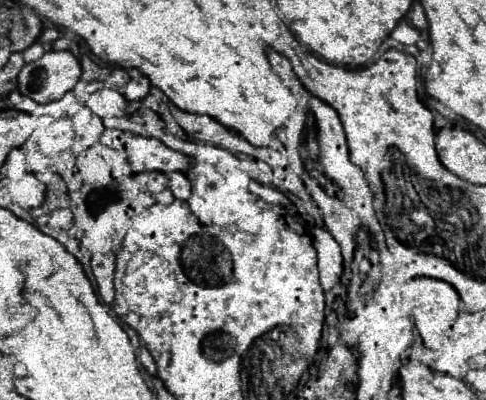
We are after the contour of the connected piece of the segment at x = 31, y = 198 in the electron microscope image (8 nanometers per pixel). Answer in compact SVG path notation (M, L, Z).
M25 175L19 183L13 183L9 187L9 193L13 197L13 203L21 207L37 207L43 201L43 183L37 181L33 175Z

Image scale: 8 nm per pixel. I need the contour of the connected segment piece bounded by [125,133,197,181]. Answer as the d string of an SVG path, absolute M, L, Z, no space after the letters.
M125 133L125 151L129 153L129 163L133 173L167 173L167 171L179 171L187 179L193 181L193 167L195 167L195 157L189 157L185 153L173 151L167 145L163 145L157 139Z

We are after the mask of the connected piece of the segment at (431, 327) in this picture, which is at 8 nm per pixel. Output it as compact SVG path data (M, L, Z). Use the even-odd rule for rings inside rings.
M423 277L423 279L413 279L413 281L405 283L403 297L405 297L405 303L411 305L411 311L413 311L411 321L413 321L413 327L417 329L423 345L431 351L439 351L445 341L445 333L453 327L461 313L461 301L457 297L457 291L453 291L453 287L449 287L449 283Z

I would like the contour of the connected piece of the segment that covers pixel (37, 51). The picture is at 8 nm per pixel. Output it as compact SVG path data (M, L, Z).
M35 41L23 51L23 57L25 57L25 61L37 61L37 59L41 59L43 53L45 53L45 47L39 41Z

